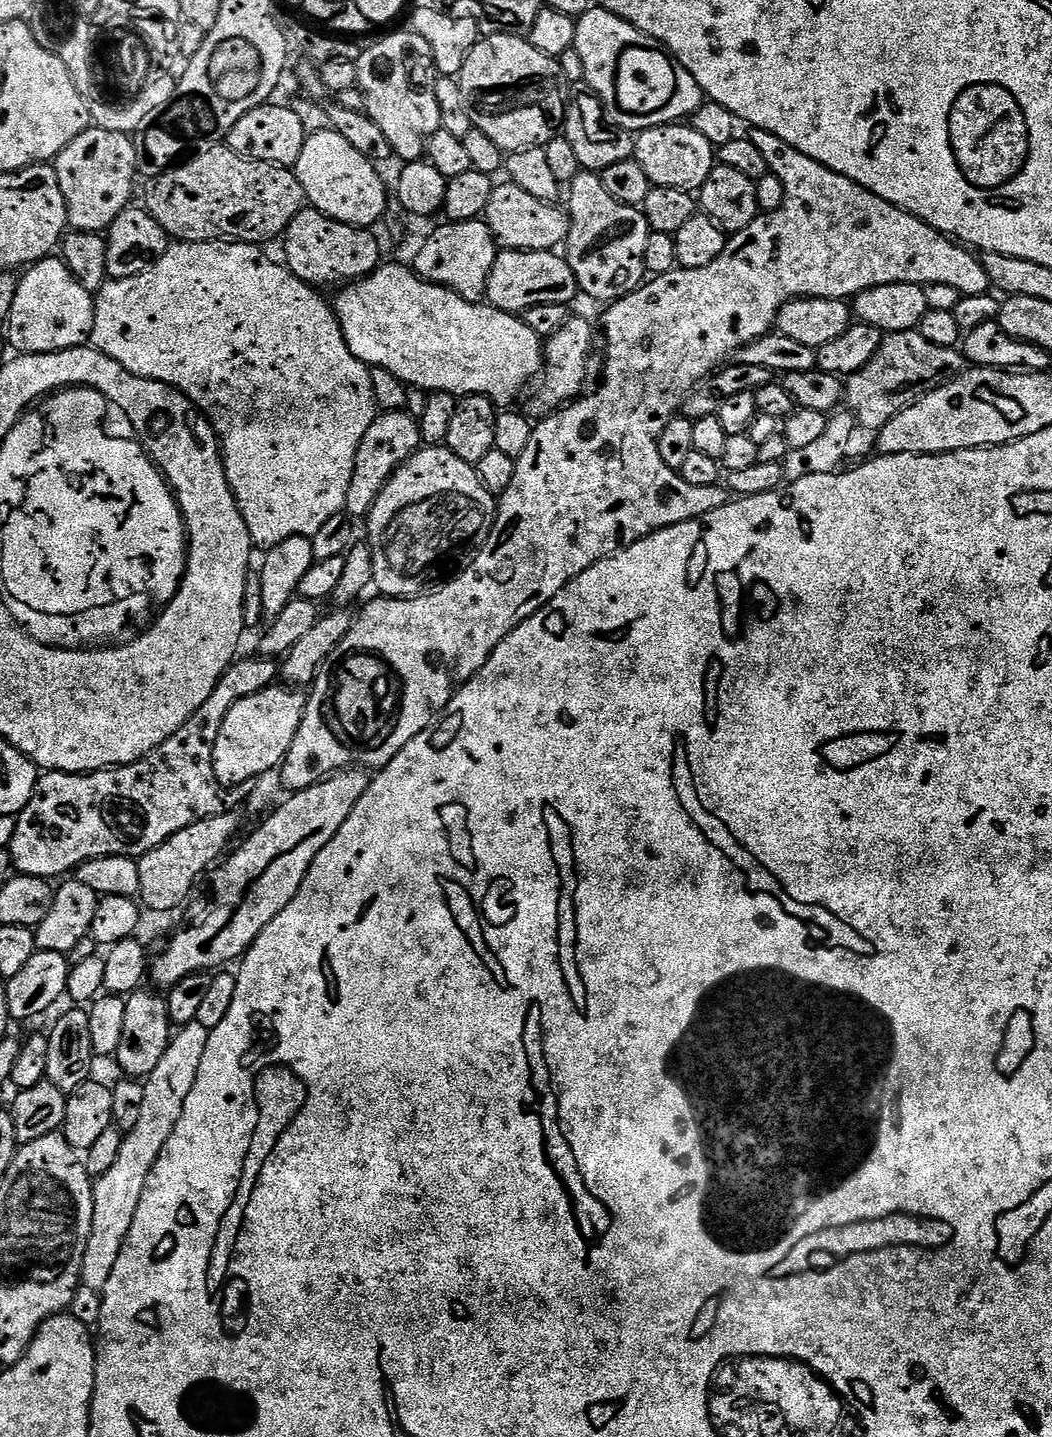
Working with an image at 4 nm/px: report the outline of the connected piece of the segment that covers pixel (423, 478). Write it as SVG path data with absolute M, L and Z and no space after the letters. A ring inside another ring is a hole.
M446 446L421 447L392 475L366 518L366 543L374 558L375 591L388 598L411 598L439 589L442 584L439 574L424 571L434 567L439 560L468 558L483 548L496 525L497 511L497 497L486 490L480 481L479 471L473 465L462 462L462 458Z

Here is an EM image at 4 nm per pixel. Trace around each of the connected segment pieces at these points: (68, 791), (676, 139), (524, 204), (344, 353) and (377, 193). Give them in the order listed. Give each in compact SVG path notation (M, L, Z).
M272 658L256 660L237 659L221 676L214 694L202 702L202 706L177 730L170 739L162 742L149 756L133 764L121 764L98 772L44 772L36 781L36 789L28 805L16 817L14 838L8 843L13 869L21 876L63 877L80 864L103 856L131 856L139 858L166 842L178 830L194 826L206 818L229 811L229 789L221 788L214 774L214 742L218 742L218 730L230 714L230 706L244 696L260 692L275 685L278 680L278 664Z
M677 122L657 128L645 128L635 137L635 141L634 159L640 163L642 170L646 170L646 178L650 178L655 187L699 190L713 170L714 145L687 123Z
M497 183L492 189L486 222L496 236L496 243L501 249L514 252L550 252L567 241L570 221L563 207L547 200L534 198L517 184Z
M185 240L173 243L160 260L136 277L109 279L95 293L94 326L90 343L102 350L114 362L122 362L130 374L147 380L157 380L177 388L187 396L216 427L216 434L222 441L224 469L230 482L230 490L242 510L242 518L250 530L250 538L257 549L267 550L286 542L295 536L311 537L330 522L330 518L341 515L346 506L346 494L350 490L350 478L354 474L354 462L358 458L358 446L366 438L366 430L376 420L378 409L372 385L369 365L364 364L346 346L342 326L338 322L333 305L323 300L321 293L313 285L298 279L288 269L287 263L271 260L263 247L245 244L239 240Z
M334 130L311 133L305 139L294 171L304 191L305 201L322 214L343 224L367 229L385 219L389 191L384 187L377 165L362 158L362 154L358 154L358 150L354 150L342 134Z

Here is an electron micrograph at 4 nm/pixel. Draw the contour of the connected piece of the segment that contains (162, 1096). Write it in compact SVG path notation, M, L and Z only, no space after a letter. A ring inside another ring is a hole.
M190 1023L183 1025L173 1035L166 1054L162 1054L162 1062L158 1062L158 1066L154 1066L154 1070L143 1081L145 1102L138 1126L124 1136L125 1140L122 1140L115 1153L116 1161L101 1174L100 1180L98 1176L93 1183L94 1222L86 1242L80 1278L84 1286L96 1292L103 1293L104 1287L110 1282L110 1276L114 1274L114 1264L118 1262L118 1254L122 1254L130 1234L130 1226L134 1222L134 1214L138 1210L148 1175L158 1162L170 1134L174 1134L178 1118L182 1118L186 1098L190 1098L194 1078L198 1078L198 1066L202 1066L202 1054L206 1054L209 1031L206 1026Z

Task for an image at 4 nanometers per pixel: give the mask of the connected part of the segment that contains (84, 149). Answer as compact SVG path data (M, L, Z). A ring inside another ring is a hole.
M90 126L56 155L54 167L58 174L58 186L62 186L62 198L66 198L68 223L77 232L107 233L111 223L133 203L132 187L136 184L136 172L138 176L138 161L136 145L129 134Z

